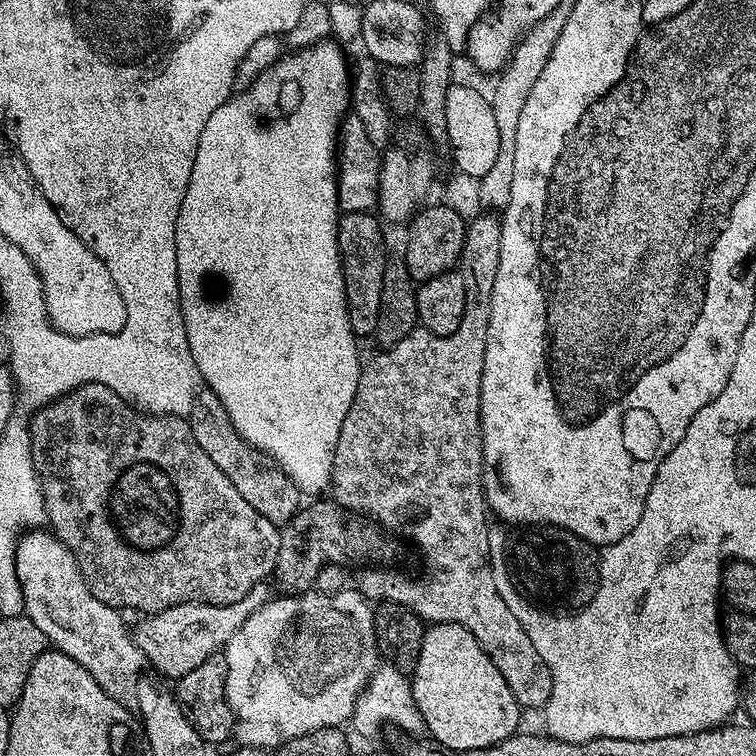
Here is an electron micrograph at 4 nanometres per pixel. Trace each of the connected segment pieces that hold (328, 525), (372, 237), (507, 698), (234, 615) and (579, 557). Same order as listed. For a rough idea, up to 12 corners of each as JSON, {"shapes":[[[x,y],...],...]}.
{"shapes":[[[316,498],[283,525],[274,580],[327,564],[391,565],[397,537]],[[372,212],[336,231],[350,326],[371,337],[390,259]],[[431,625],[410,679],[458,754],[517,735],[520,703],[470,630]],[[267,583],[226,606],[145,615],[136,645],[169,681],[198,670],[268,603]],[[569,528],[510,544],[529,601],[572,610],[594,598],[600,552]]]}

